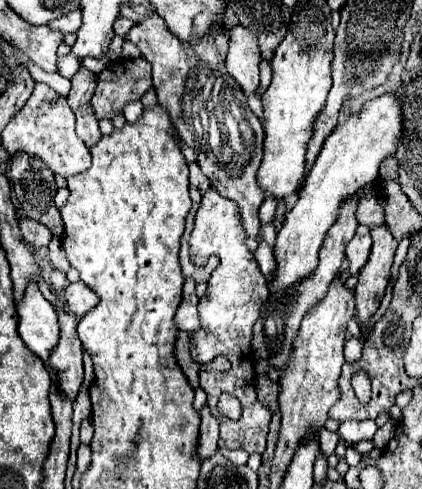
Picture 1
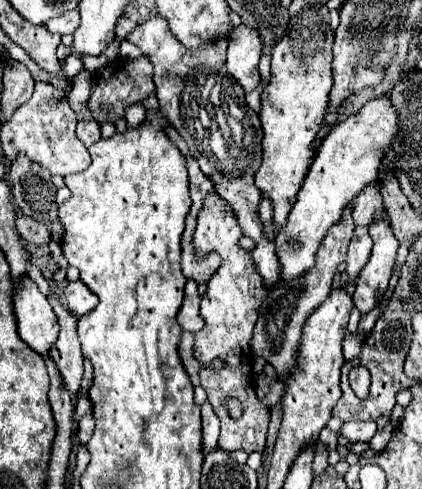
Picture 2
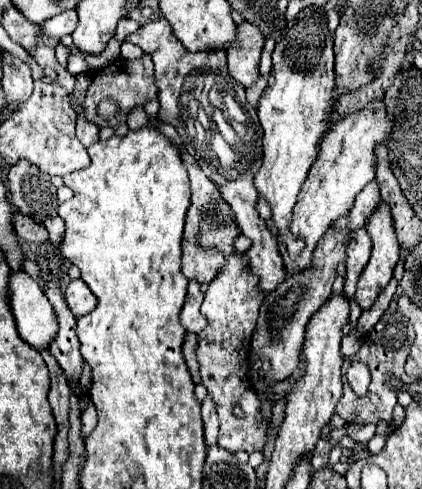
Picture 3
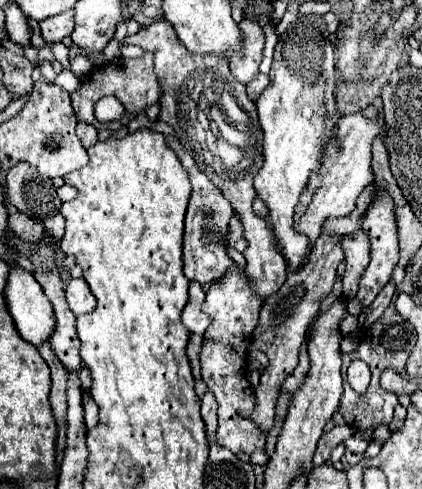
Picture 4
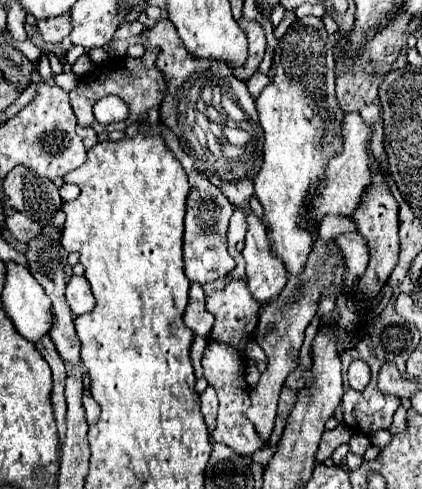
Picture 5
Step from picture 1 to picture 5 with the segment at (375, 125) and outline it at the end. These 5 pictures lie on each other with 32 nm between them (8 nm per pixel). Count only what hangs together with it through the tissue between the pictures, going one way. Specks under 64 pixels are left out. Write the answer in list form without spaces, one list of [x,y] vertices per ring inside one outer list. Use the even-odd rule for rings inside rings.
[[[350,112],[344,116],[344,126],[342,126],[342,136],[344,136],[344,148],[340,154],[336,154],[328,168],[326,168],[326,182],[318,188],[318,198],[312,200],[312,206],[316,210],[318,220],[322,220],[324,214],[342,214],[348,216],[354,212],[354,208],[360,202],[360,196],[364,188],[370,184],[370,160],[368,160],[368,146],[372,138],[372,128],[364,124],[358,112]]]

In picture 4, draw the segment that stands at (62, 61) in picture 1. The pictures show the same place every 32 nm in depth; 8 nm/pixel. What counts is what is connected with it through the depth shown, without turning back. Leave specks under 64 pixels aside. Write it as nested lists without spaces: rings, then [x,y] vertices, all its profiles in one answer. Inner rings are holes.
[[[80,54],[80,56],[76,56],[76,58],[70,62],[70,70],[72,70],[76,76],[84,76],[84,74],[88,74],[88,72],[92,70],[92,62],[88,60],[86,54]]]

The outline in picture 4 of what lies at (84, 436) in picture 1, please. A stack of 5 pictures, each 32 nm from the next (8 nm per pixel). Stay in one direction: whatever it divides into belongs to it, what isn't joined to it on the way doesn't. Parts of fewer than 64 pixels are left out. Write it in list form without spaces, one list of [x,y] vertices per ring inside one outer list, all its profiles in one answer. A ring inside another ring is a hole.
[[[84,392],[84,420],[86,420],[88,430],[94,428],[98,422],[98,408],[96,408],[96,402],[92,400],[90,392]]]

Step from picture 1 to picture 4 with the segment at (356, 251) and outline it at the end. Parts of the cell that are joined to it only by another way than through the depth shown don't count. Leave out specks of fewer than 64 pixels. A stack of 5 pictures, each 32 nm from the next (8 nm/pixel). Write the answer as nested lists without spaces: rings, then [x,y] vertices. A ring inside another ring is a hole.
[[[356,230],[354,234],[346,234],[340,238],[344,256],[346,256],[346,272],[342,274],[344,284],[344,296],[354,298],[358,290],[358,280],[364,274],[368,262],[370,262],[370,242],[368,236],[362,230]]]

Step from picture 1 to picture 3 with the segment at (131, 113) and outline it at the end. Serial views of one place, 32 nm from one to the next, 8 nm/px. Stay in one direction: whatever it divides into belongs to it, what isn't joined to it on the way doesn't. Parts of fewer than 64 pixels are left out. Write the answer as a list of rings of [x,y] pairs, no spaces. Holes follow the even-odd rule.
[[[136,108],[136,110],[128,116],[128,128],[130,128],[130,130],[138,130],[138,128],[144,128],[144,126],[150,126],[150,120],[148,120],[144,108]]]

